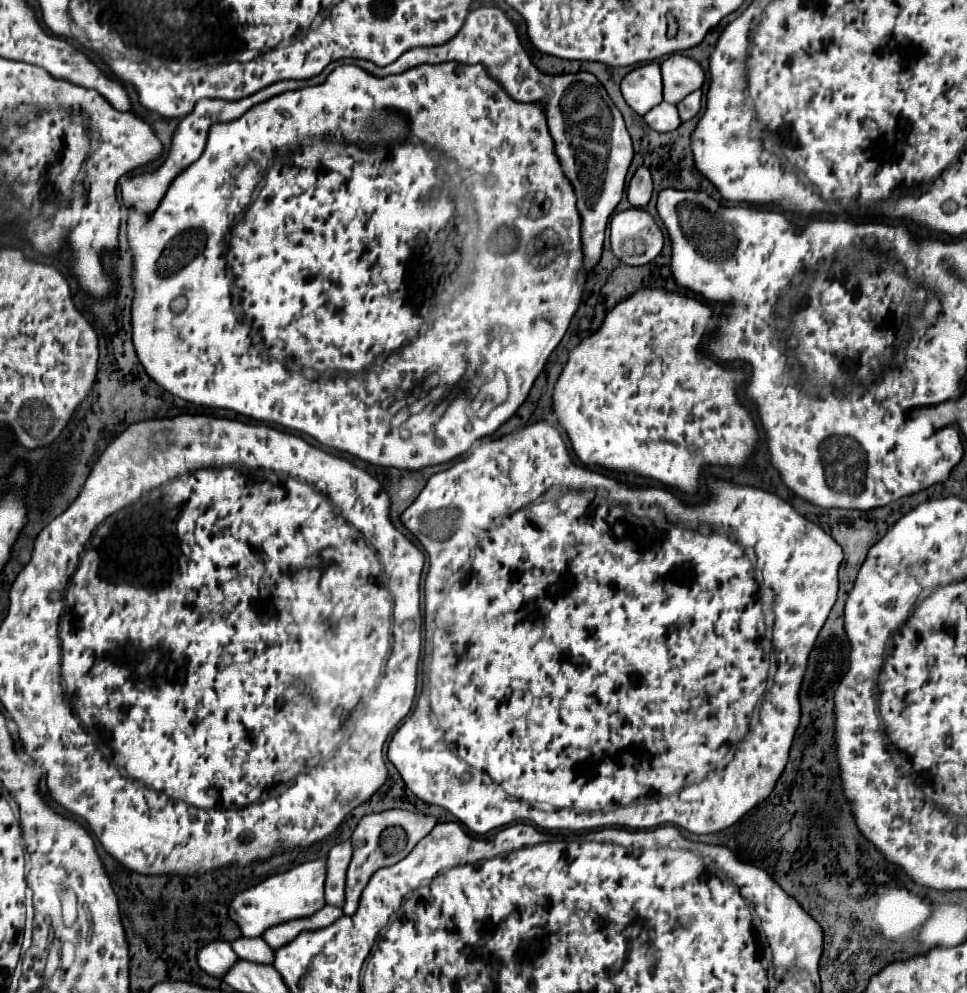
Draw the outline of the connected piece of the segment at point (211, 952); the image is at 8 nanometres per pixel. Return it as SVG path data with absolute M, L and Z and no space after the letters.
M211 941L197 949L199 967L213 977L223 977L223 973L227 973L227 969L235 961L237 961L237 955L233 953L227 941Z

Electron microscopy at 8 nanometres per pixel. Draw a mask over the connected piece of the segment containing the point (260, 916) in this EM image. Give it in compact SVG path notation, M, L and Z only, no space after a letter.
M325 859L297 865L285 873L271 875L245 891L239 891L229 903L229 917L239 925L245 937L261 937L261 933L273 925L297 917L309 917L311 913L319 911L325 905L323 883L325 883Z

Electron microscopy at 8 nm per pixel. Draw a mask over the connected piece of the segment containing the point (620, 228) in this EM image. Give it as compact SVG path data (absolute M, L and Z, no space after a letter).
M639 207L619 211L611 219L611 249L627 265L647 265L663 249L663 233L655 219Z

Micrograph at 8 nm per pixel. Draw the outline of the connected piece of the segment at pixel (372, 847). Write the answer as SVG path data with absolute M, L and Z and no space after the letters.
M401 809L365 815L365 817L359 821L359 825L355 827L353 835L351 835L353 859L351 859L349 869L347 869L347 887L345 887L343 913L345 913L345 915L353 915L353 913L357 911L361 891L365 889L367 881L371 879L371 875L373 875L377 869L381 869L381 867L389 867L389 865L395 865L397 861L405 859L405 857L411 853L411 849L413 849L435 825L437 825L437 819L435 819L435 817L417 815L417 813L411 813L411 811L401 811Z

